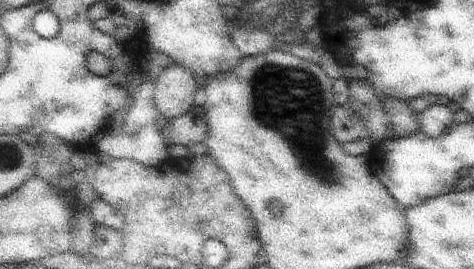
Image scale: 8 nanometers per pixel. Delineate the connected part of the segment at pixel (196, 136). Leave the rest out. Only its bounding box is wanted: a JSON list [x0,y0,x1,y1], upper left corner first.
[163,106,209,147]

